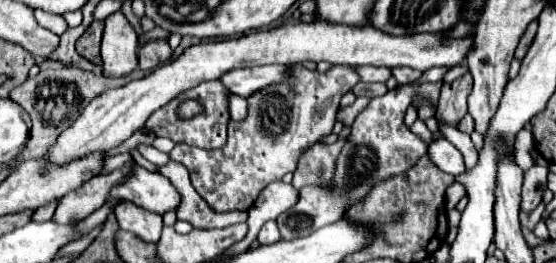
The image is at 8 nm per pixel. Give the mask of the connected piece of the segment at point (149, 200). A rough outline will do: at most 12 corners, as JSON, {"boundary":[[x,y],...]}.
{"boundary":[[135,167],[79,229],[89,235],[131,201],[163,215],[177,211],[179,191],[161,173]]}

